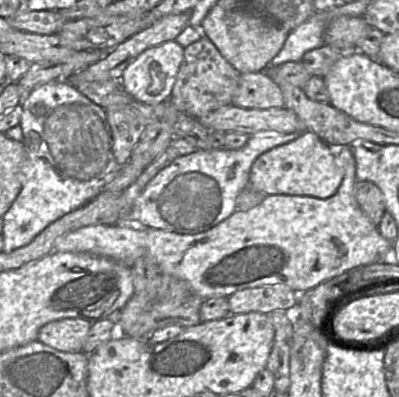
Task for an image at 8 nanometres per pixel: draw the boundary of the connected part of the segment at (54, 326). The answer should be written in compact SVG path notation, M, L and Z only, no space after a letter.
M84 318L51 321L42 326L37 340L63 352L82 352L92 322Z

